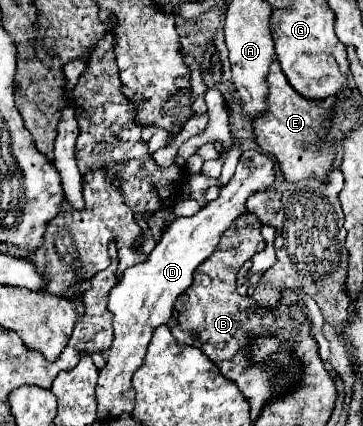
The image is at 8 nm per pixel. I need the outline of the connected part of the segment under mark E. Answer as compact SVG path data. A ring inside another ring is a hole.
M277 60L271 64L269 86L271 90L267 98L267 112L257 118L253 126L257 144L265 154L277 160L287 182L299 182L305 178L317 178L321 182L327 182L327 174L333 170L337 152L333 148L333 122L327 122L327 126L323 126L323 122L325 114L331 114L331 110L335 110L335 98L307 102L307 98L303 98L291 88Z

